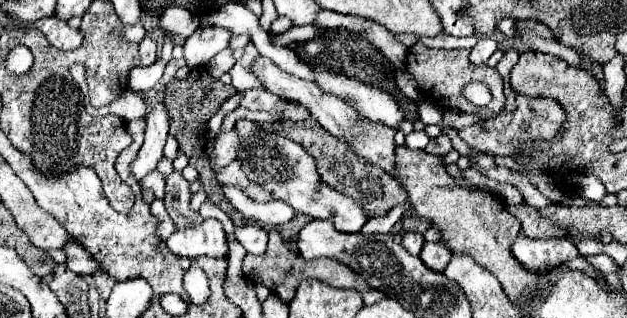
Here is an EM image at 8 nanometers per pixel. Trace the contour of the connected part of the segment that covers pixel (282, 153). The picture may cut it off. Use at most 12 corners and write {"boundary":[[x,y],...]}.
{"boundary":[[239,119],[249,181],[359,233],[369,215],[327,187],[299,143]]}

